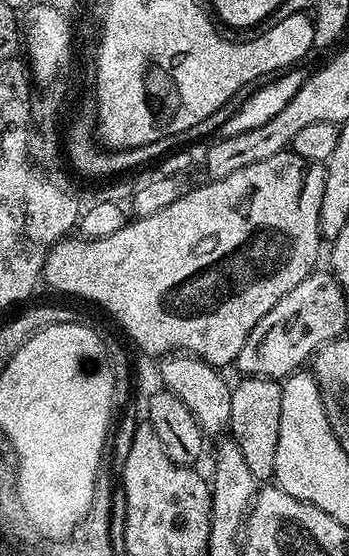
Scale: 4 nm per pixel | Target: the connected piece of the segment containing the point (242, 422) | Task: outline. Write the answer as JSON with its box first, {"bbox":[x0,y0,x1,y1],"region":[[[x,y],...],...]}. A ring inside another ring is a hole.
{"bbox":[227,377,281,481],"region":[[[241,377],[238,383],[232,384],[229,396],[231,397],[231,417],[227,428],[228,434],[237,443],[243,458],[251,473],[259,481],[273,479],[275,473],[275,449],[279,445],[279,413],[281,412],[281,383],[275,379],[264,377]]]}

